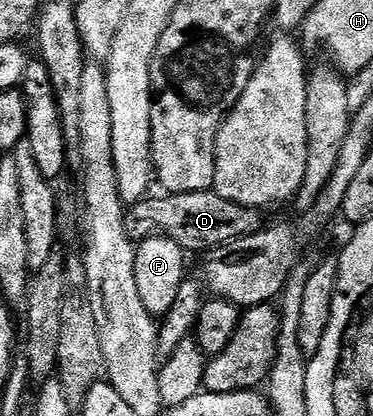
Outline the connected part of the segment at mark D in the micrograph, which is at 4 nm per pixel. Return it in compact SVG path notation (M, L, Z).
M208 189L191 193L171 193L162 195L159 201L150 200L133 202L126 210L126 230L136 243L146 237L161 235L175 238L187 254L205 254L211 249L227 245L229 241L259 233L264 227L263 214L259 210L232 203Z

